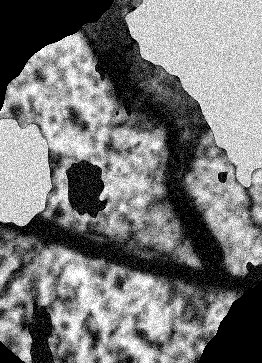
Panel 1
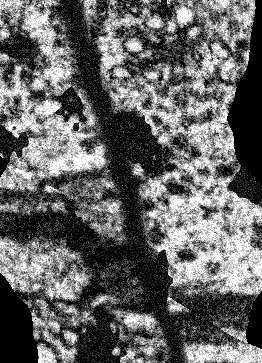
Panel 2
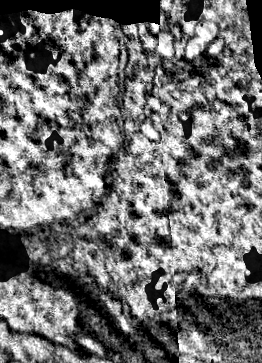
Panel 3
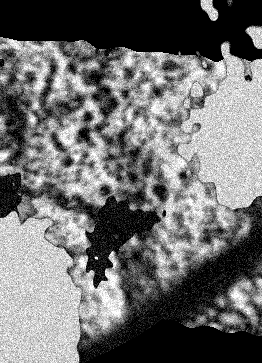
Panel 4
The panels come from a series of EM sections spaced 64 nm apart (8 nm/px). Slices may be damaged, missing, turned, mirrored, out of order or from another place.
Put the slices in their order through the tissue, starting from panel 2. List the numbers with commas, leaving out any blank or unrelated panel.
2, 4, 3, 1

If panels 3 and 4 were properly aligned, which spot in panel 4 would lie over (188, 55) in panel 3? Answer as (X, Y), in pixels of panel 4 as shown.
(1, 116)

